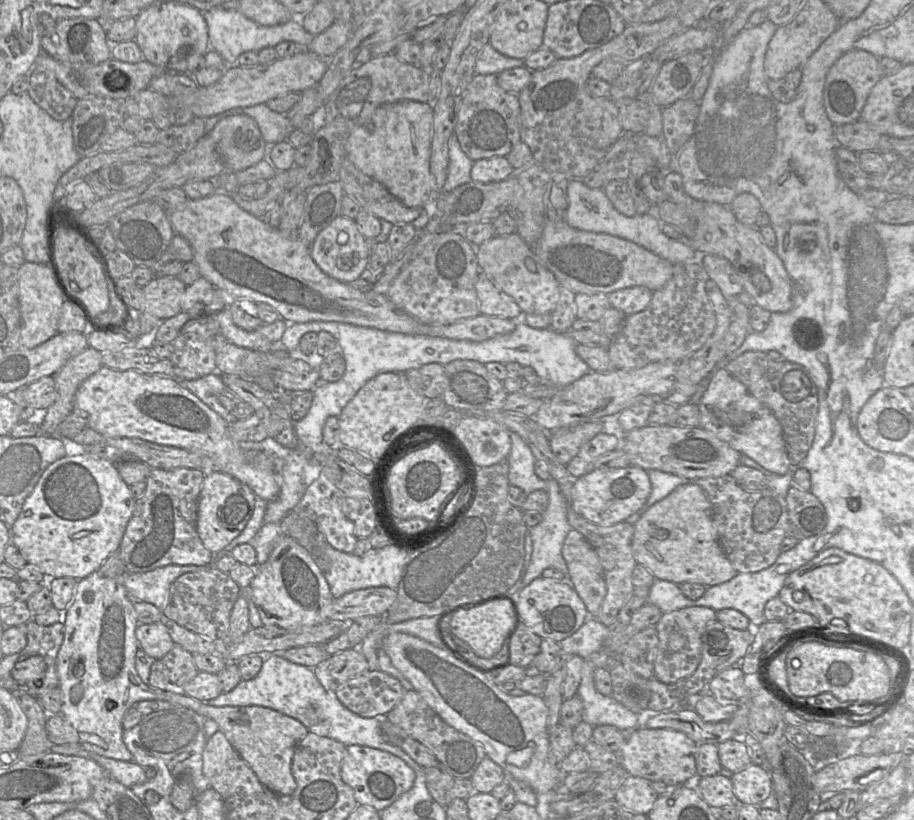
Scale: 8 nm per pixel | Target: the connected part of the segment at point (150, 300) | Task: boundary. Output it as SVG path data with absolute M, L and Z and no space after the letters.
M177 276L153 278L142 287L140 313L148 313L160 320L176 316L181 312L180 301L186 287Z

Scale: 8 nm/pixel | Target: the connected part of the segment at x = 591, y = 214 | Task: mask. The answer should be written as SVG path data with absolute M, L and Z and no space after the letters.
M571 179L566 190L567 208L564 220L572 228L595 233L605 233L634 242L643 248L653 252L661 258L676 263L700 263L700 257L706 254L698 254L687 242L680 242L667 237L661 230L661 221L654 214L648 212L632 217L619 213L606 196L602 188L589 188L581 179Z

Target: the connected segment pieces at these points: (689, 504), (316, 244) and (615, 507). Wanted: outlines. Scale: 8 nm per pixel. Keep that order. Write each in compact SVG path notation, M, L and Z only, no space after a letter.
M687 481L653 504L634 524L633 556L656 579L706 587L729 581L738 574L718 541L712 505L702 488Z
M339 215L317 235L310 247L310 254L315 264L325 274L340 282L350 283L358 279L367 269L370 248L355 220Z
M635 465L612 469L593 469L578 477L572 490L572 508L587 520L610 526L625 521L647 501L652 486L648 470Z

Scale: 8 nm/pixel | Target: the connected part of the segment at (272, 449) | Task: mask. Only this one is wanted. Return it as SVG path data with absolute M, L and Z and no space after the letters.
M268 437L260 442L246 442L242 446L247 449L260 449L267 455L276 458L275 470L279 475L280 492L278 496L269 501L264 515L264 523L280 523L290 513L301 500L306 486L303 480L303 467L308 462L306 457L296 449L287 448L279 444L274 438Z

